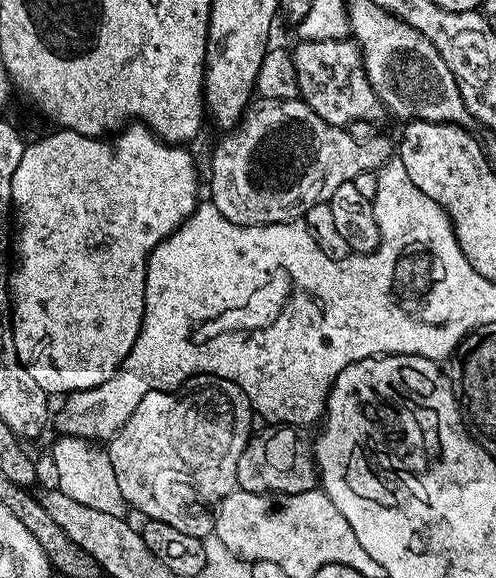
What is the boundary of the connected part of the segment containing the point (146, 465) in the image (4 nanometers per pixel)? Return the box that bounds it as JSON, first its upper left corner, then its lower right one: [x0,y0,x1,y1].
[105,376,253,538]

